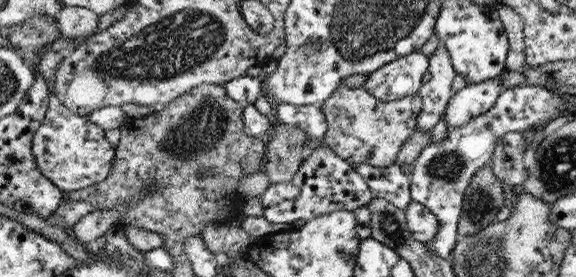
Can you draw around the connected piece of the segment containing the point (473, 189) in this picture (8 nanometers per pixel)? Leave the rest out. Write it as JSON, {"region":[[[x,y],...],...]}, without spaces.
{"region":[[[491,163],[479,169],[465,190],[463,212],[458,222],[459,238],[477,234],[495,224],[504,206],[502,183],[493,175]]]}

